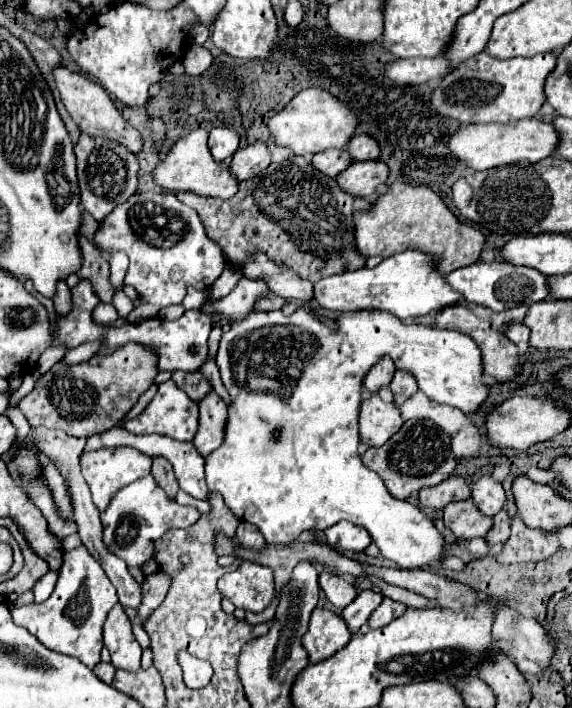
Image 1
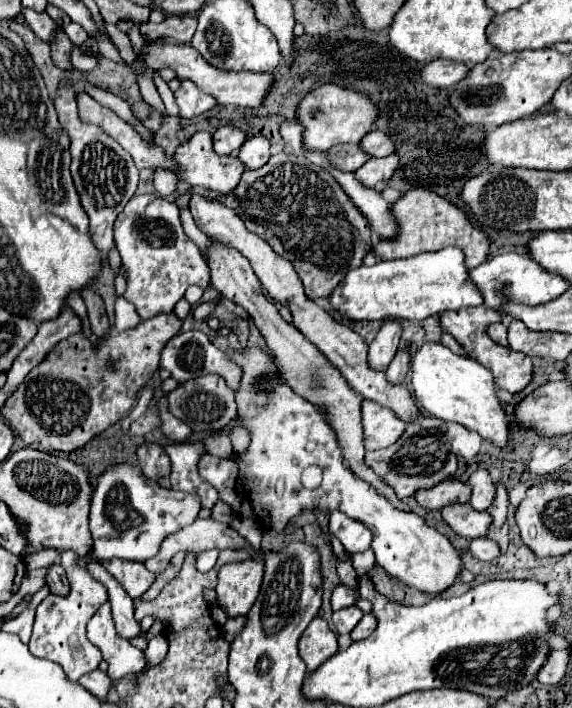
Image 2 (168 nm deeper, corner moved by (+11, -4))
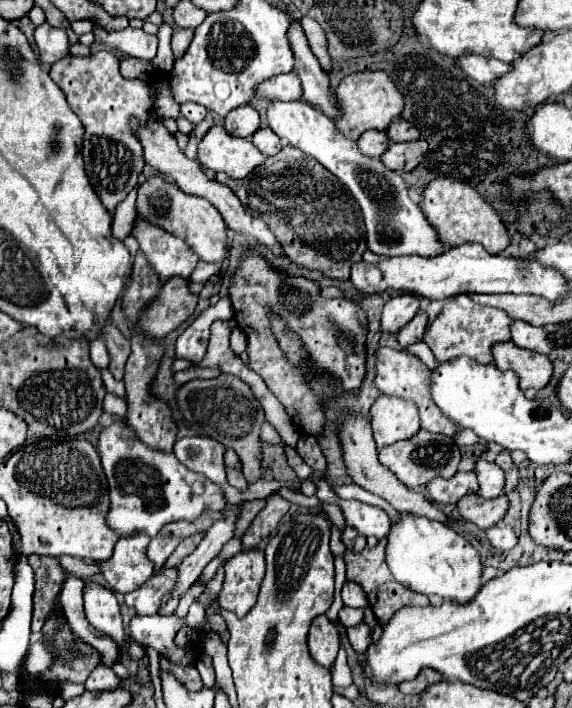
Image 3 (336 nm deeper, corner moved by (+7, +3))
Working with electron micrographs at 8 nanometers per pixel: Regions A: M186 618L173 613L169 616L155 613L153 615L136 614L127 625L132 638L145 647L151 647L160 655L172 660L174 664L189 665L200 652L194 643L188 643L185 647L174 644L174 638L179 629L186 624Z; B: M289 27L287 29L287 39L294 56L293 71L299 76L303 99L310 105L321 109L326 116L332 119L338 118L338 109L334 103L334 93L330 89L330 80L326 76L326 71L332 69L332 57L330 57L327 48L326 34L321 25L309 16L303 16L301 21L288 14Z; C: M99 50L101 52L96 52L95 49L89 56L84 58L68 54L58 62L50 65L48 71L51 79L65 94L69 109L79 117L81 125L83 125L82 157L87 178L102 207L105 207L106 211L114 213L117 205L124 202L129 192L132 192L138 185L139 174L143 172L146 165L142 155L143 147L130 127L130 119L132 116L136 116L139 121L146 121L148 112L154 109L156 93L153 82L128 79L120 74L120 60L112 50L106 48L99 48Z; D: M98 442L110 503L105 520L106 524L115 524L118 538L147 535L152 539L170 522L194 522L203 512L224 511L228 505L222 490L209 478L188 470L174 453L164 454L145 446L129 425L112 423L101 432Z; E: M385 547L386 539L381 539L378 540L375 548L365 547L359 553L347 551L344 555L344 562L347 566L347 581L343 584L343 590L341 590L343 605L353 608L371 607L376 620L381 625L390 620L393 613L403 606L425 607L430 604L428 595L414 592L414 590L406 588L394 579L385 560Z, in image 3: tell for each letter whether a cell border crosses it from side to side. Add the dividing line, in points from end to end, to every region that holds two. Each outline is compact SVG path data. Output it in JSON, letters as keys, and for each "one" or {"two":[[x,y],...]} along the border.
{"A":"one","B":{"two":[[301,21],[300,25],[308,46],[325,71]]},"C":"one","D":"one","E":{"two":[[347,580],[352,579],[360,586],[366,595],[369,606]]}}

